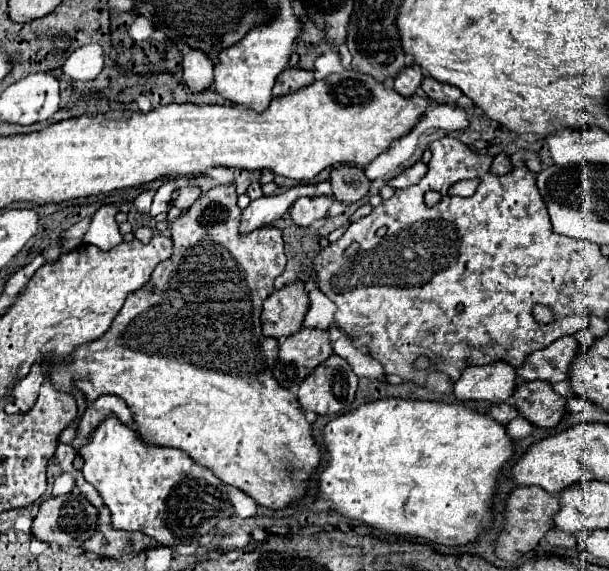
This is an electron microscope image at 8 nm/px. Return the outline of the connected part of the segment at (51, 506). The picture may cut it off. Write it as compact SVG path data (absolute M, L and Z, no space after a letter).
M67 494L67 496L57 496L41 502L39 514L33 520L31 534L33 538L45 544L67 548L67 546L81 546L87 538L93 536L95 526L97 526L97 510L93 510L93 506L85 500L85 496L79 494L75 498L75 494Z

